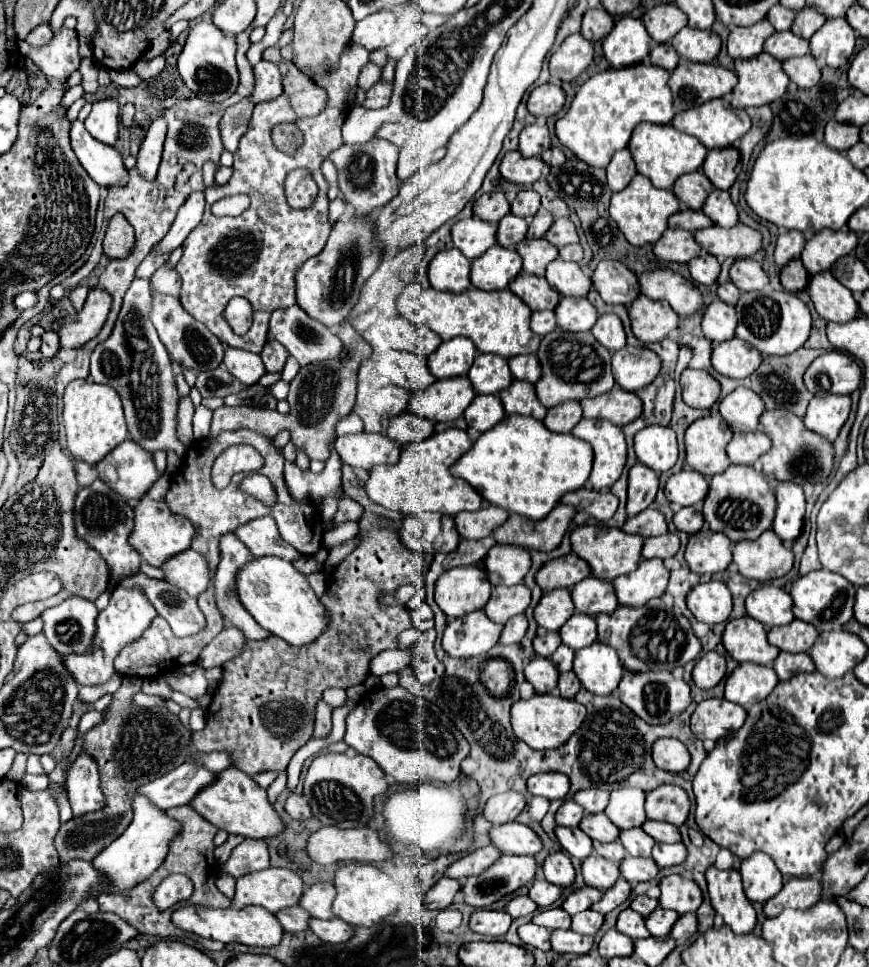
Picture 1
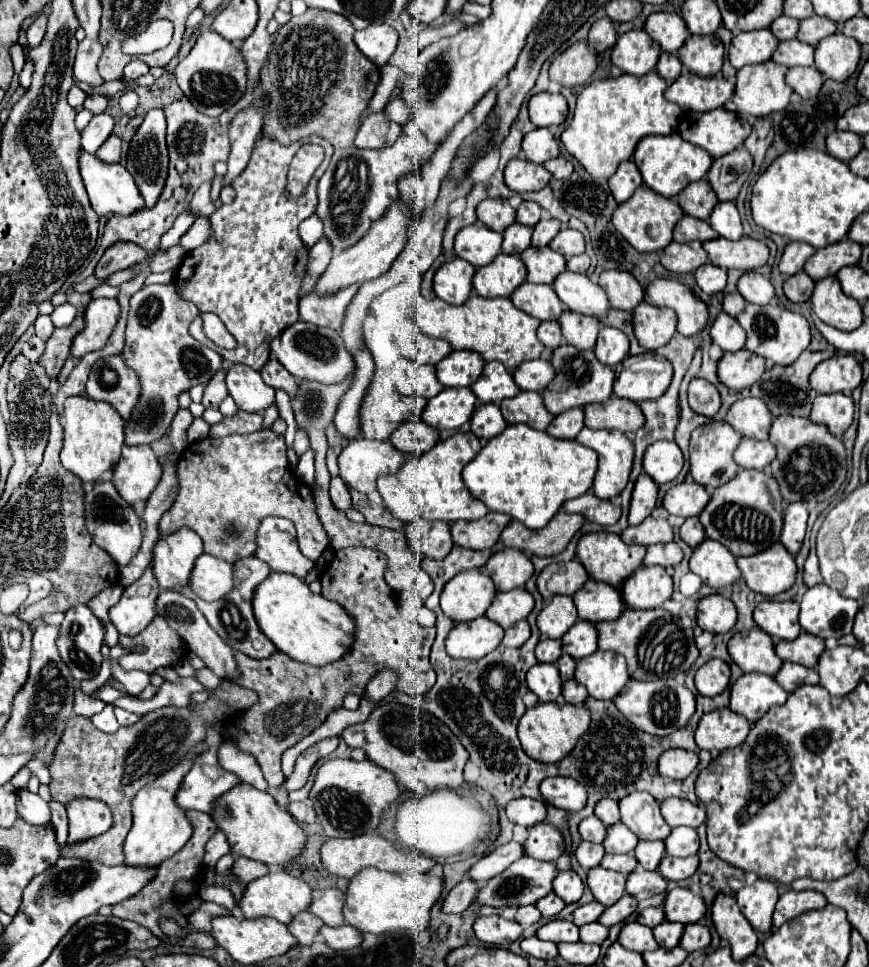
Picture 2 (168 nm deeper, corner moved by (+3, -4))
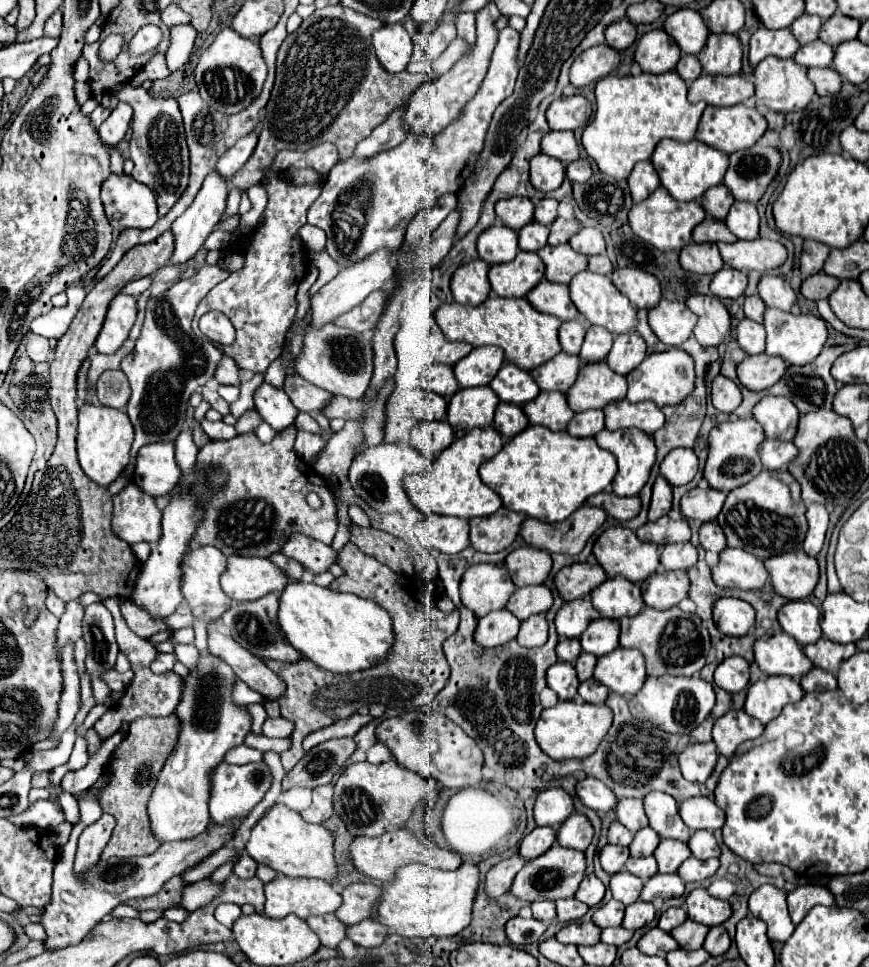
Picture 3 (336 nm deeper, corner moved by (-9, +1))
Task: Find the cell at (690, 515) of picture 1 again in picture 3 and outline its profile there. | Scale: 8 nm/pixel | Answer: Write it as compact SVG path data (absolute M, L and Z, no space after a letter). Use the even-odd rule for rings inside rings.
M705 522L701 524L699 528L699 542L705 550L711 550L711 552L721 552L727 548L725 544L725 534L721 530L721 526L717 522Z

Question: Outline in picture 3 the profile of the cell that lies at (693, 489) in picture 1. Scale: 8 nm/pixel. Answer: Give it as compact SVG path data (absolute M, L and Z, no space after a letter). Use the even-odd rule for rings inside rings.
M695 488L681 498L681 512L685 518L699 522L713 522L721 512L725 494L713 488Z

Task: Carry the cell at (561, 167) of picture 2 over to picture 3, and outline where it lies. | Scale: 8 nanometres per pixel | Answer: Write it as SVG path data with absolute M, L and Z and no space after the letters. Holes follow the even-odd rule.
M575 160L567 164L567 178L571 182L585 182L591 178L591 166L587 160Z

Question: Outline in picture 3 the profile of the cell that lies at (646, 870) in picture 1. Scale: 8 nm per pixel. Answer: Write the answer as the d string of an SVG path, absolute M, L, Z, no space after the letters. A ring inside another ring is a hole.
M655 874L645 882L645 888L641 892L643 902L653 902L655 898L679 898L685 892L685 884L679 878L679 874Z

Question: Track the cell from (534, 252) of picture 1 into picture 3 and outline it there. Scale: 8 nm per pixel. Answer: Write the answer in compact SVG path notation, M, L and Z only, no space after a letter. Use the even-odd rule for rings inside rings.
M569 244L545 246L537 254L545 264L545 278L549 282L569 284L577 272L587 270L587 256L577 254Z

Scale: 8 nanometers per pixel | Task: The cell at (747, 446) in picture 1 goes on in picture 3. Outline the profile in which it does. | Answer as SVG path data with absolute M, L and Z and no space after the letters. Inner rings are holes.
M767 440L761 446L759 454L761 454L761 462L767 470L781 470L797 456L797 446L793 442Z

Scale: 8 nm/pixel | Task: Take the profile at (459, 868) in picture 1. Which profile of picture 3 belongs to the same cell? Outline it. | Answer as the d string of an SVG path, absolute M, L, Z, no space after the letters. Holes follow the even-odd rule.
M535 828L531 834L527 834L521 842L519 854L525 860L535 860L537 856L541 856L543 852L547 852L547 848L551 848L557 842L557 830L555 828Z

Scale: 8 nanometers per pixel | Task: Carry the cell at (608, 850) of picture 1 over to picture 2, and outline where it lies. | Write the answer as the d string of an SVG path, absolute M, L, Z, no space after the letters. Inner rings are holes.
M605 853L605 857L601 859L601 867L619 871L623 875L631 873L635 869L635 865L637 865L637 859L635 859L633 853L629 853L629 855L627 853L625 855L609 855L609 853Z

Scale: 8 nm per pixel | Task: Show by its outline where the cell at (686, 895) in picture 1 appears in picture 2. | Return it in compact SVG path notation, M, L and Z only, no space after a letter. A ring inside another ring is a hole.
M675 887L667 893L665 897L665 917L667 921L677 921L677 923L697 923L703 919L707 907L703 903L701 895L691 893L685 887Z

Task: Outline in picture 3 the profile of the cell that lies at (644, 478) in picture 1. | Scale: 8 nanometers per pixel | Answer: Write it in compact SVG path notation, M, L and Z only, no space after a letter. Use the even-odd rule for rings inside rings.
M659 476L655 480L655 486L653 486L653 498L651 498L651 506L649 506L649 520L655 522L661 516L669 514L671 504L673 504L671 486L669 486L669 482L663 476Z

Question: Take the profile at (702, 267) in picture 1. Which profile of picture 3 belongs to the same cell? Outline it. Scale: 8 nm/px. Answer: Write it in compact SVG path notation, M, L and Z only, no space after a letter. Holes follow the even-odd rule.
M725 266L721 272L713 276L711 282L711 292L717 298L739 298L747 288L747 274L741 270L733 270Z

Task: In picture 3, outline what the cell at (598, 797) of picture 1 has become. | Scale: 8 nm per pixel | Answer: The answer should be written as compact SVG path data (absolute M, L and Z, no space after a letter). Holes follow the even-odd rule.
M635 798L619 800L615 812L617 812L619 822L625 828L629 828L631 832L637 832L637 830L649 826L649 820L647 820L645 810L643 810L643 800L635 800Z

